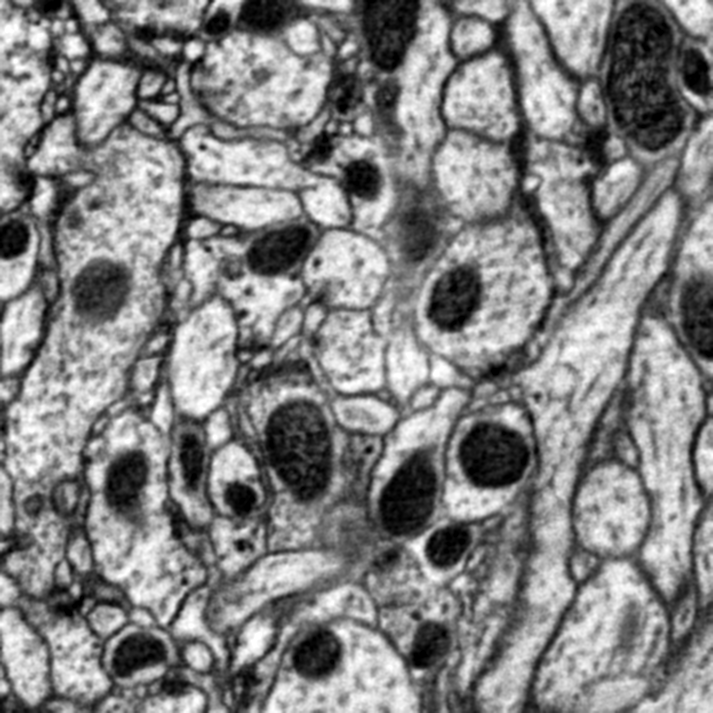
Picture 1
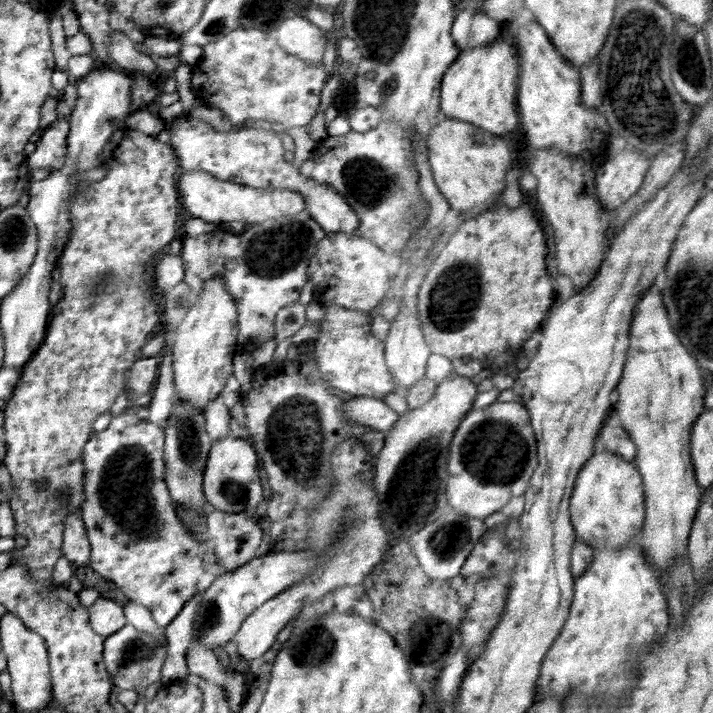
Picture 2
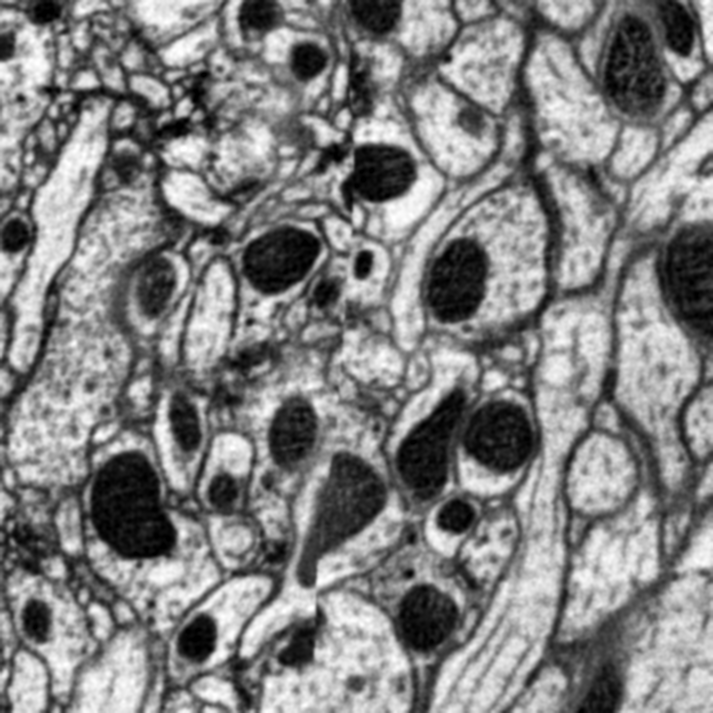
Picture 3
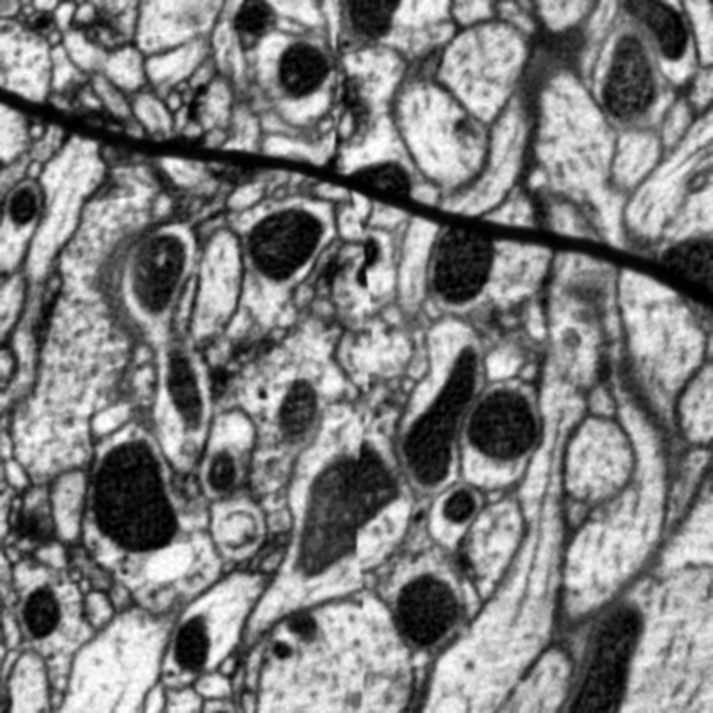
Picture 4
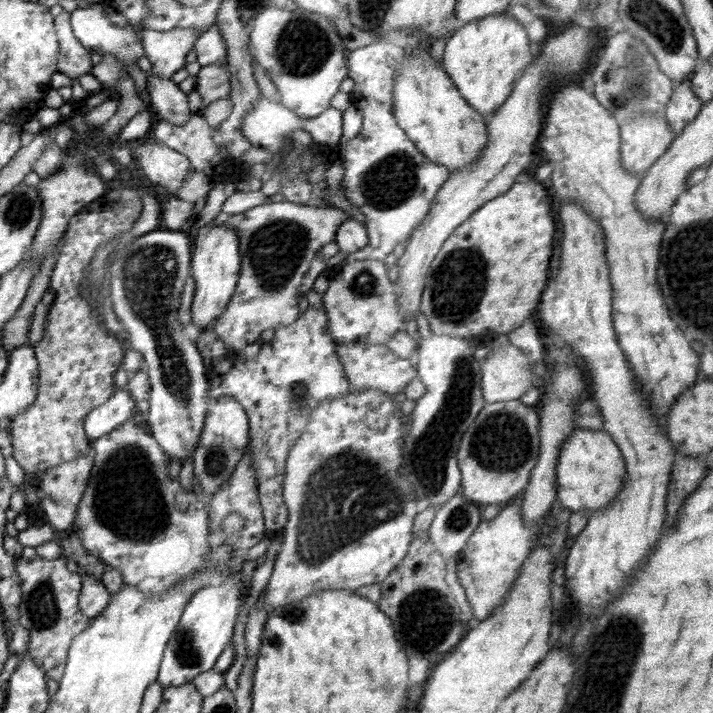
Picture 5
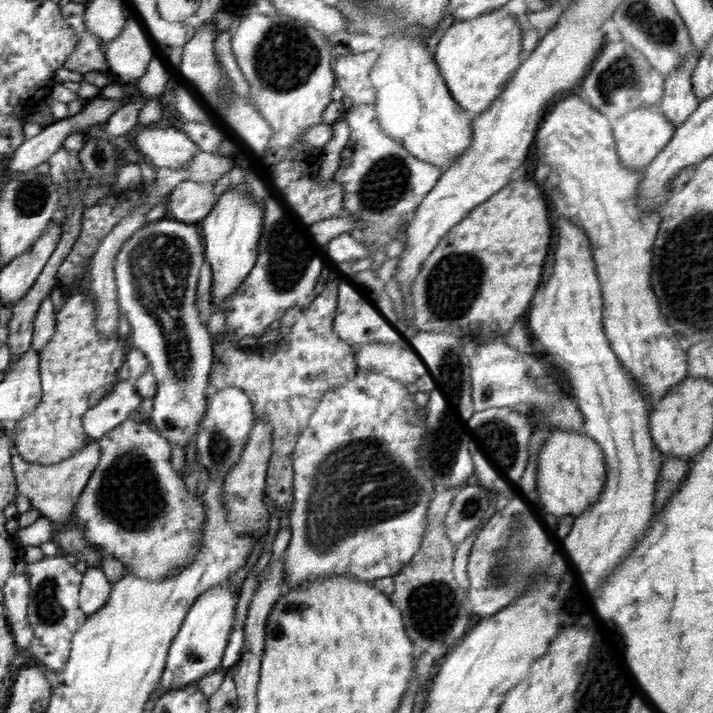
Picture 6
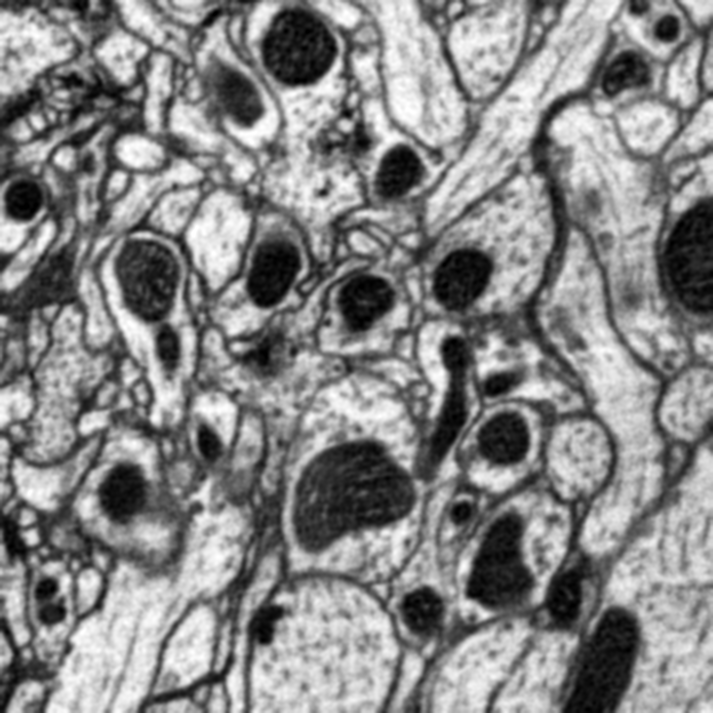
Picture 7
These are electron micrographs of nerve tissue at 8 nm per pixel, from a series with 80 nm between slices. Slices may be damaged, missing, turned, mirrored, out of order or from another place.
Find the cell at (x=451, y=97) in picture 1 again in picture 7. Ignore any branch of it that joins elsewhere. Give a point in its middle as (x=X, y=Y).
(x=486, y=44)

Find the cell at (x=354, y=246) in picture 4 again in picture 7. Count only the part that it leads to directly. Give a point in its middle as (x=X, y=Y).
(x=366, y=313)

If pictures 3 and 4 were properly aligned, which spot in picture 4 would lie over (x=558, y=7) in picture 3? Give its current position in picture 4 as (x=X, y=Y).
(x=556, y=17)

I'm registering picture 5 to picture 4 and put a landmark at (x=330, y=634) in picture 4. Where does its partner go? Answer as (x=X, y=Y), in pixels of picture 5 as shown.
(x=328, y=629)

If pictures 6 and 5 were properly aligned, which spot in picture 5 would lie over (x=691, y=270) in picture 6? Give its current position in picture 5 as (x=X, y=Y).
(x=697, y=266)

